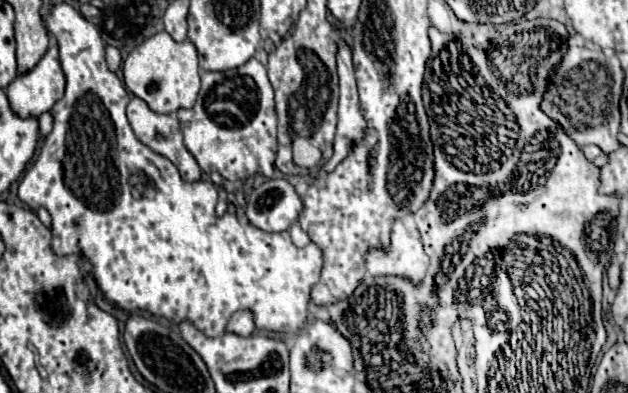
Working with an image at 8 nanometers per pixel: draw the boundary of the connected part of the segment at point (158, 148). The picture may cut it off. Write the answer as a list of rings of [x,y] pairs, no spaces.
[[[132,97],[130,103],[128,103],[128,107],[126,107],[126,117],[128,117],[130,125],[132,125],[134,135],[144,145],[148,145],[152,151],[168,157],[178,167],[178,171],[180,171],[180,175],[182,175],[184,181],[198,181],[202,177],[202,171],[200,171],[196,159],[190,155],[190,151],[182,143],[182,131],[180,131],[180,125],[178,125],[176,115],[160,115],[160,113],[154,113],[142,99]]]

